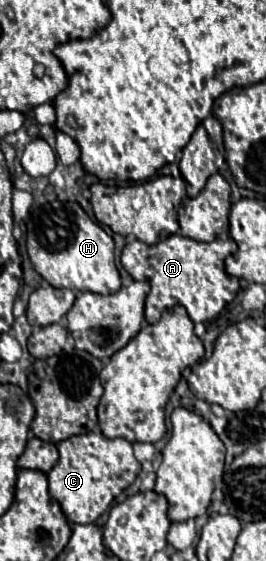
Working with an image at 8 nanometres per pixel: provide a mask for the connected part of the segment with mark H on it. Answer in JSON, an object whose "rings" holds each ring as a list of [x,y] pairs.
{"rings":[[[50,202],[32,208],[26,232],[28,256],[34,270],[54,288],[114,294],[122,286],[114,262],[114,240],[76,202]]]}

